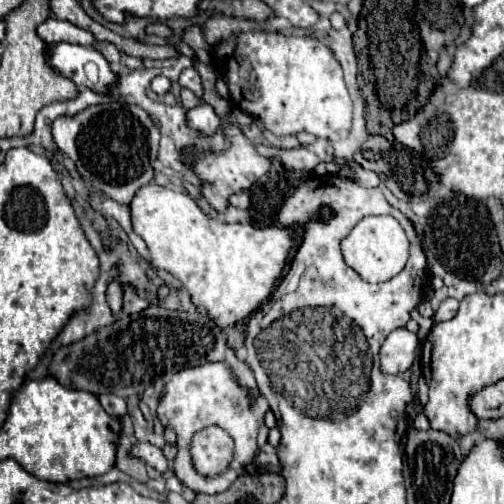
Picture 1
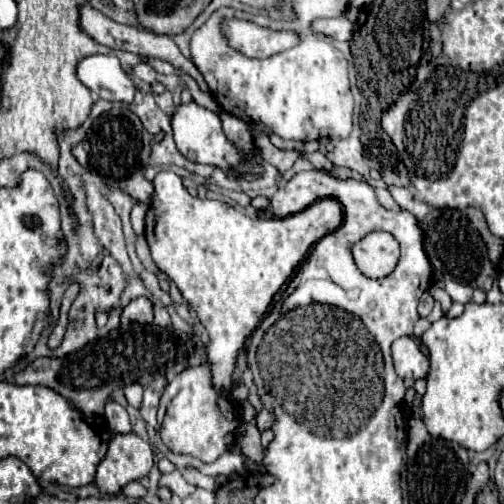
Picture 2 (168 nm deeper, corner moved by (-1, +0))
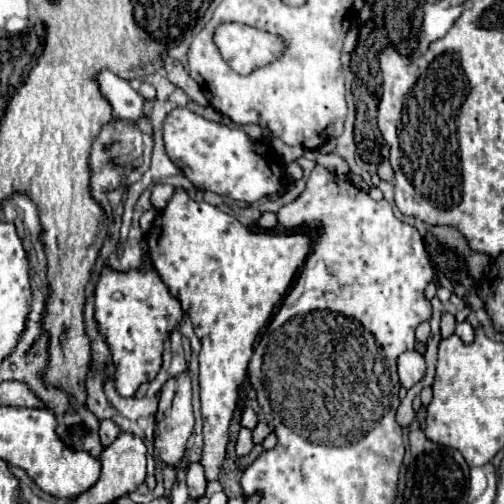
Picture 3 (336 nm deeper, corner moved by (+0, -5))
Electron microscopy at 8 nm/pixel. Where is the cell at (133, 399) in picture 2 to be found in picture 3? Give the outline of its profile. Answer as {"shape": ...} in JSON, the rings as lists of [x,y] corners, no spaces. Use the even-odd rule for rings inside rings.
{"shape":[[[144,261],[144,267],[146,267],[144,273],[140,273],[140,271],[118,273],[118,271],[106,267],[100,275],[98,285],[96,285],[96,313],[94,315],[96,315],[98,327],[100,327],[106,343],[110,347],[112,359],[118,365],[116,389],[122,397],[134,397],[134,393],[138,391],[138,387],[144,381],[152,381],[152,377],[156,377],[160,363],[162,363],[162,343],[170,335],[170,331],[176,329],[176,325],[182,319],[180,301],[168,293],[166,285],[162,283],[162,279],[156,275],[154,267],[148,261]]]}

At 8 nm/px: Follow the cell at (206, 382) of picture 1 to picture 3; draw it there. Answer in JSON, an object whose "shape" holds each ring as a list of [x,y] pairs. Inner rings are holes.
{"shape":[[[182,373],[178,377],[172,377],[164,389],[174,389],[174,397],[170,407],[156,423],[154,449],[162,463],[176,465],[186,455],[186,443],[194,432],[190,375]]]}

